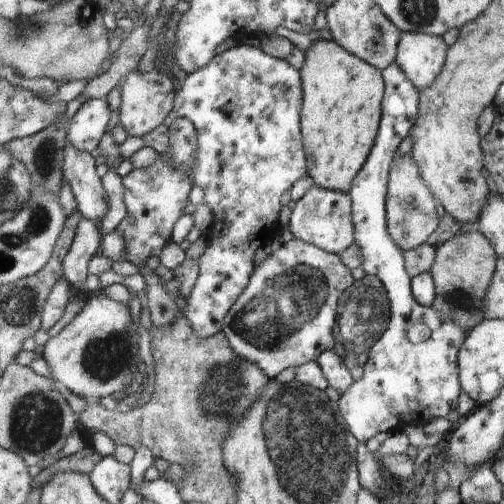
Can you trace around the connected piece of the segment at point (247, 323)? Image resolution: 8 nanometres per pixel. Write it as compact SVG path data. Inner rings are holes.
M294 238L283 243L270 257L259 259L256 271L252 272L252 288L244 292L228 314L223 332L244 360L256 364L268 378L275 378L287 368L316 362L325 351L335 346L334 329L339 300L353 283L355 280L351 271L342 264L338 255Z

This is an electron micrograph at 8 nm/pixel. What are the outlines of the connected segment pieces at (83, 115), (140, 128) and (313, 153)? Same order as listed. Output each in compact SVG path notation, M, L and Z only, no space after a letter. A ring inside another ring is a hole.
M106 99L86 100L69 123L68 141L79 152L94 152L107 136L112 108Z
M156 70L145 74L135 71L126 76L120 84L123 96L120 116L121 124L129 137L146 137L166 123L168 116L171 116L175 110L177 98L175 81L170 80L168 76L163 76Z
M313 37L306 59L299 71L304 89L301 109L301 134L306 158L307 175L321 188L348 194L373 148L382 124L382 103L386 94L384 72L367 64L333 40Z

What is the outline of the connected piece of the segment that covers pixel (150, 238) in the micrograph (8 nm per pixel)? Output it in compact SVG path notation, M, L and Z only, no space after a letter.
M188 118L181 119L172 126L169 136L173 148L168 157L161 156L151 168L134 169L123 178L129 216L121 222L118 230L128 240L129 261L140 269L152 256L160 258L172 242L174 226L185 215L184 210L190 202L190 192L195 184L191 166L195 165L199 152L199 133L194 122Z

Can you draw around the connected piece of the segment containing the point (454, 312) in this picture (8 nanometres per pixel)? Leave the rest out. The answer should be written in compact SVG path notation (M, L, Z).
M476 228L468 232L458 231L450 240L435 249L436 257L429 271L436 288L436 298L432 306L442 320L462 326L468 334L476 324L485 320L484 304L488 286L492 276L495 276L498 254L491 242Z

